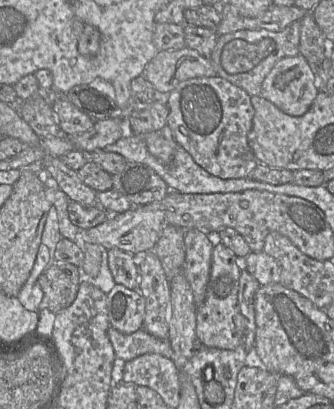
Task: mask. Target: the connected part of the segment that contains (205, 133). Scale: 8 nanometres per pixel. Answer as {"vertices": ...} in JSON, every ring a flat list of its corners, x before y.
{"vertices":[[217,75,191,78,167,95,167,106,166,126,199,166,222,179,249,177,258,160,248,144,254,108,245,90]]}

